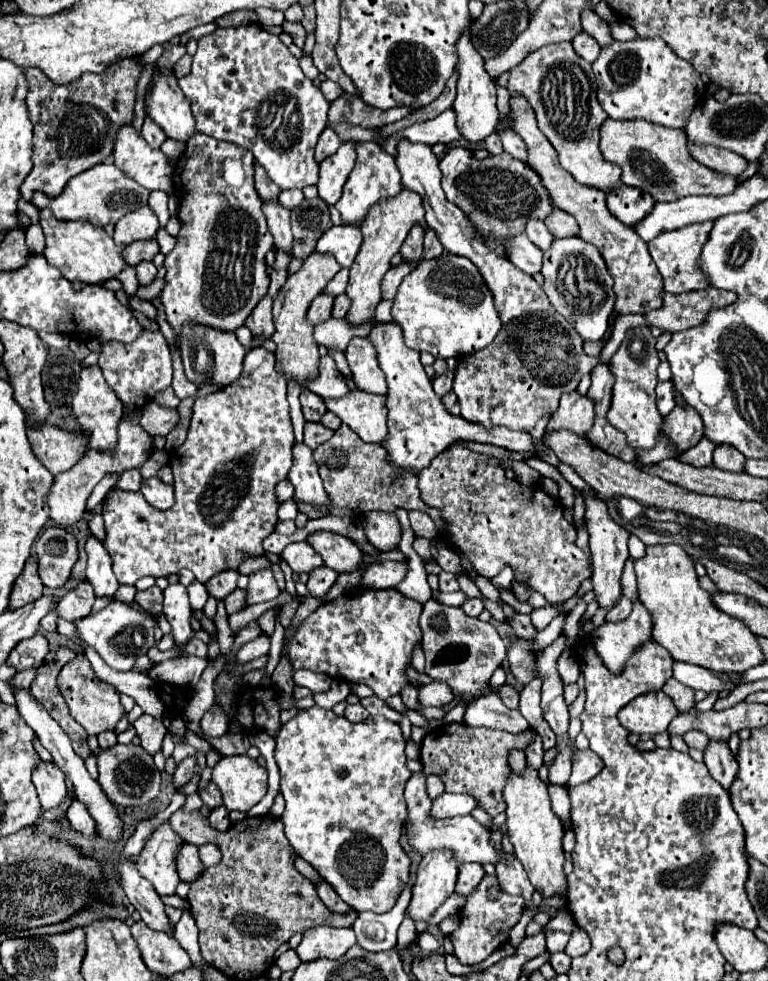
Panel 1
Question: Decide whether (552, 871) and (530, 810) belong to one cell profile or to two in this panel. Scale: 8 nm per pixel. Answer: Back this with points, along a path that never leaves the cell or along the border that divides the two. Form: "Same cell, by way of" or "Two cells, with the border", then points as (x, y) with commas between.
Same cell, by way of (555, 868), (548, 852)

